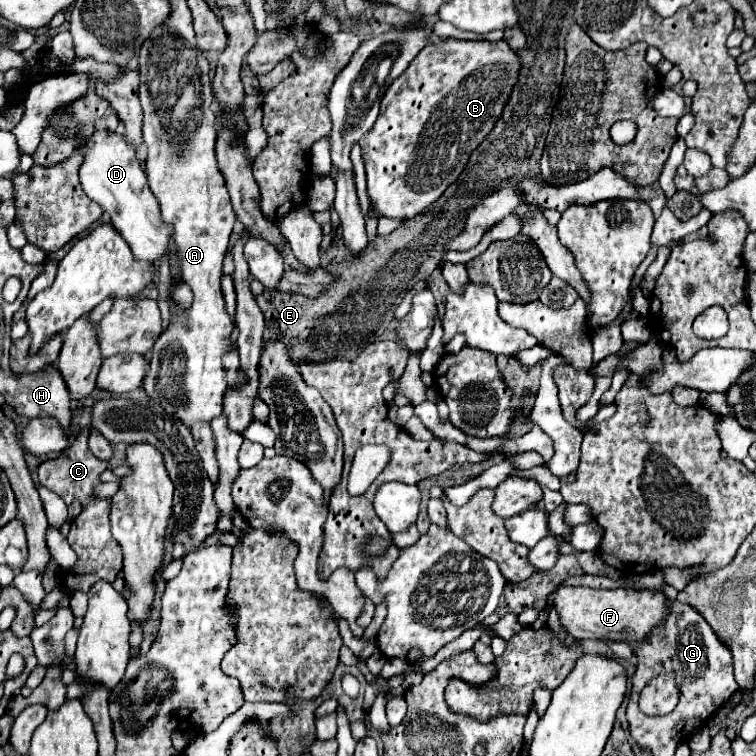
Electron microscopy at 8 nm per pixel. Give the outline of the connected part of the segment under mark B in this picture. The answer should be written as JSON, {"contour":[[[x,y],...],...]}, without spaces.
{"contour":[[[440,40],[430,42],[412,60],[408,70],[398,76],[380,102],[380,116],[372,130],[360,140],[368,176],[370,204],[386,218],[414,218],[434,204],[450,184],[464,172],[472,152],[492,132],[510,100],[512,88],[520,78],[522,60],[506,40]]]}

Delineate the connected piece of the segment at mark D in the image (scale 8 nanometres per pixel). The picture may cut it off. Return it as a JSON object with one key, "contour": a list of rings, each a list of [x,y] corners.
{"contour":[[[94,128],[94,132],[84,138],[84,144],[78,146],[78,152],[84,156],[80,166],[80,184],[86,196],[98,202],[102,210],[110,214],[112,226],[130,244],[138,260],[150,260],[158,264],[160,256],[168,254],[168,234],[172,230],[168,230],[160,218],[158,202],[148,188],[146,174],[126,136],[108,132],[106,128]]]}

